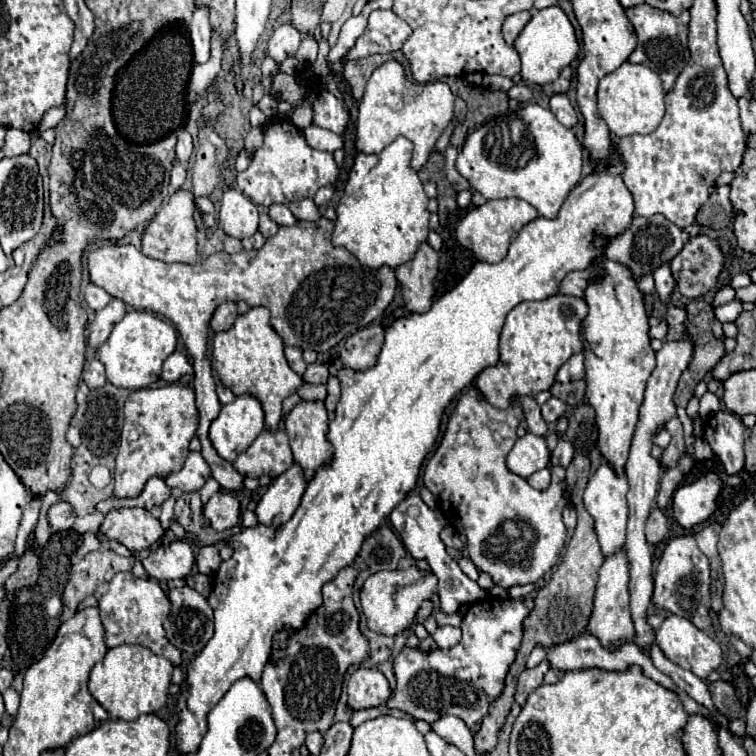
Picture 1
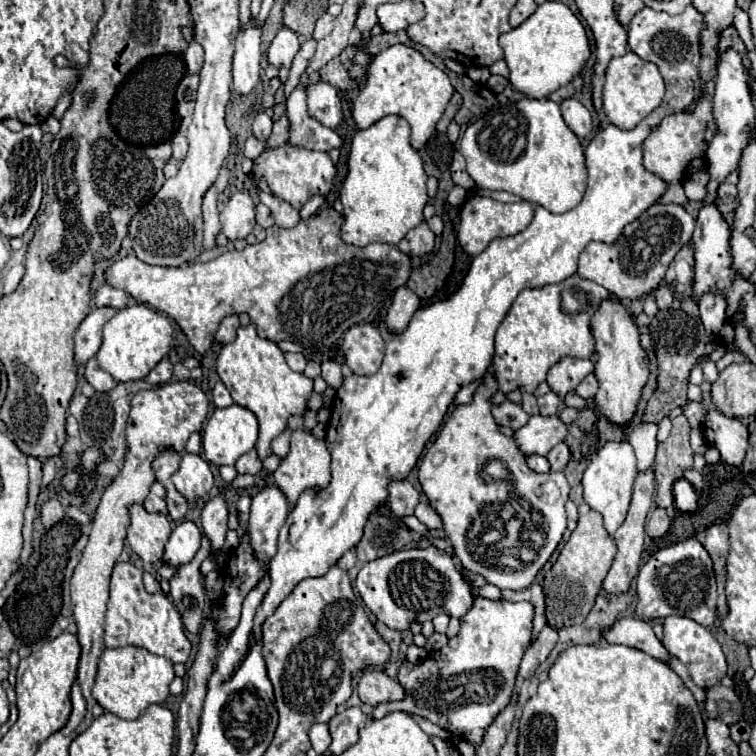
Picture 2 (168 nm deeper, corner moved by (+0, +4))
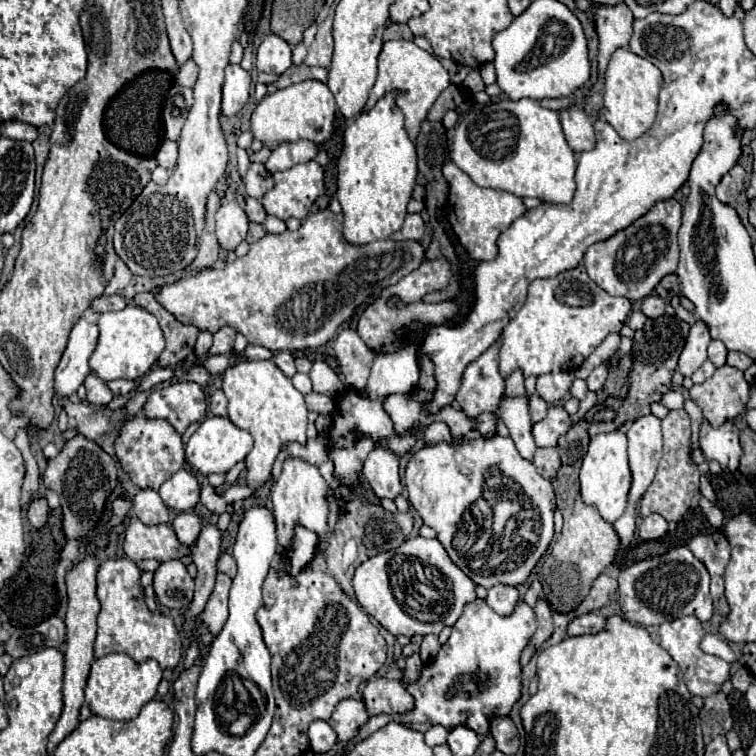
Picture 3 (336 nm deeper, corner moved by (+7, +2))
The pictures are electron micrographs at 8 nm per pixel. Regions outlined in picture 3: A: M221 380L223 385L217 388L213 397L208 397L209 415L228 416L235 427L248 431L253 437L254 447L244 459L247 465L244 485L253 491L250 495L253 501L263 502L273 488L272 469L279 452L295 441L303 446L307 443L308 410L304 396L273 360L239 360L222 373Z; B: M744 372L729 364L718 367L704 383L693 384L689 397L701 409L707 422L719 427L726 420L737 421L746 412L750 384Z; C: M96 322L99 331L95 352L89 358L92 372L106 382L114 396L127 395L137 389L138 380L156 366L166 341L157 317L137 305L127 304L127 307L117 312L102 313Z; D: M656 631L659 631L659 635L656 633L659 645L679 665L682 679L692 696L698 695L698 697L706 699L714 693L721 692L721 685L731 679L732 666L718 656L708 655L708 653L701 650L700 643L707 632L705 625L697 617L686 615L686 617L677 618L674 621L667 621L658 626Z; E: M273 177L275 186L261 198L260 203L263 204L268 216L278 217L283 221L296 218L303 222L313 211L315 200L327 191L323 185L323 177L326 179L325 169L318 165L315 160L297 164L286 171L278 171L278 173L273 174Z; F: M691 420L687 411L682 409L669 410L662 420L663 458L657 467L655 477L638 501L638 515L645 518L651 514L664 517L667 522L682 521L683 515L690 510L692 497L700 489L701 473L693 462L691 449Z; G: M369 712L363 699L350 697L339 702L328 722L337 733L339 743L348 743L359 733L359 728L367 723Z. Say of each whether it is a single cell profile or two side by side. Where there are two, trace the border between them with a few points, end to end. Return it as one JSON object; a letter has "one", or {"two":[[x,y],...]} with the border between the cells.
{"A":{"two":[[219,388],[226,397],[228,415]]},"B":"one","C":{"two":[[105,381],[116,378],[137,381]]},"D":"one","E":"one","F":"one","G":"one"}

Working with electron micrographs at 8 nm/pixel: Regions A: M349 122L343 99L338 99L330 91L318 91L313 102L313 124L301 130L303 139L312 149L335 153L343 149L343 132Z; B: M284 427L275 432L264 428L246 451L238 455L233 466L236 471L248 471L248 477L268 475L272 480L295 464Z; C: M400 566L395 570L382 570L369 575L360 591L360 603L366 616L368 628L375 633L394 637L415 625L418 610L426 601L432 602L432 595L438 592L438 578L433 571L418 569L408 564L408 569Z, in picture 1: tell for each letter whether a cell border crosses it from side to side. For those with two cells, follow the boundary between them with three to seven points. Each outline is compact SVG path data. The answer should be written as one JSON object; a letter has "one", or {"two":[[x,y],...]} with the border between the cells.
{"A":{"two":[[313,124],[327,128],[342,136]]},"B":"one","C":"one"}

